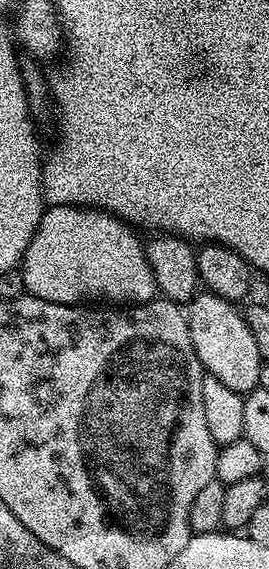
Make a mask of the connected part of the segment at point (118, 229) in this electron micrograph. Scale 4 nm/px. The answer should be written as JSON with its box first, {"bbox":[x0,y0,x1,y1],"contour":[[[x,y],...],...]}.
{"bbox":[19,206,158,305],"contour":[[[50,206],[41,214],[35,233],[25,247],[19,270],[28,294],[48,303],[70,305],[140,305],[158,294],[153,270],[145,256],[145,243],[128,223],[95,207]]]}

